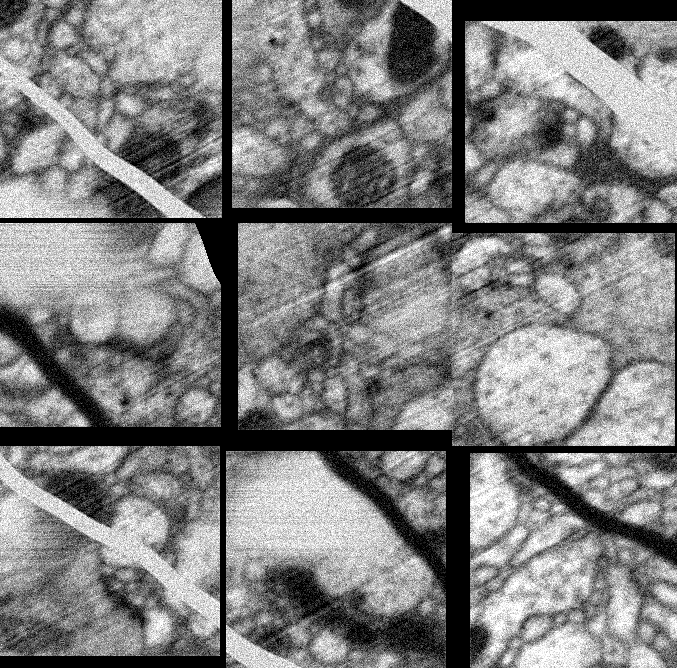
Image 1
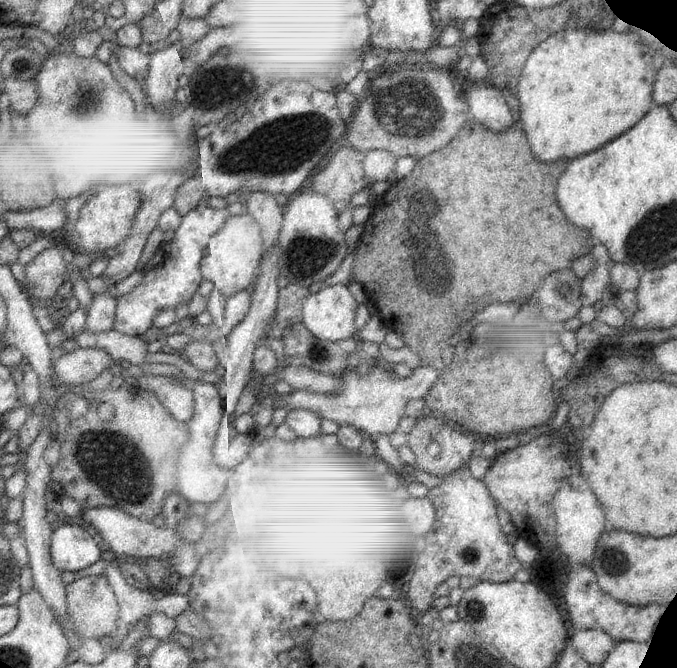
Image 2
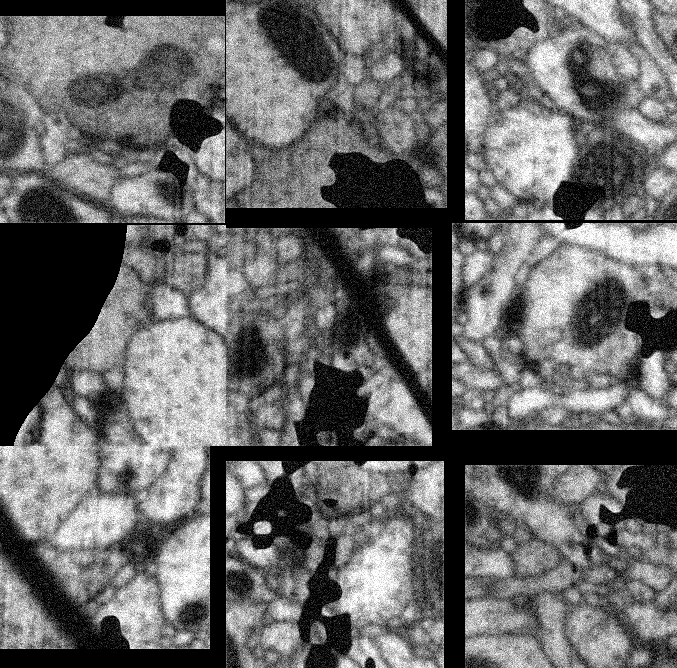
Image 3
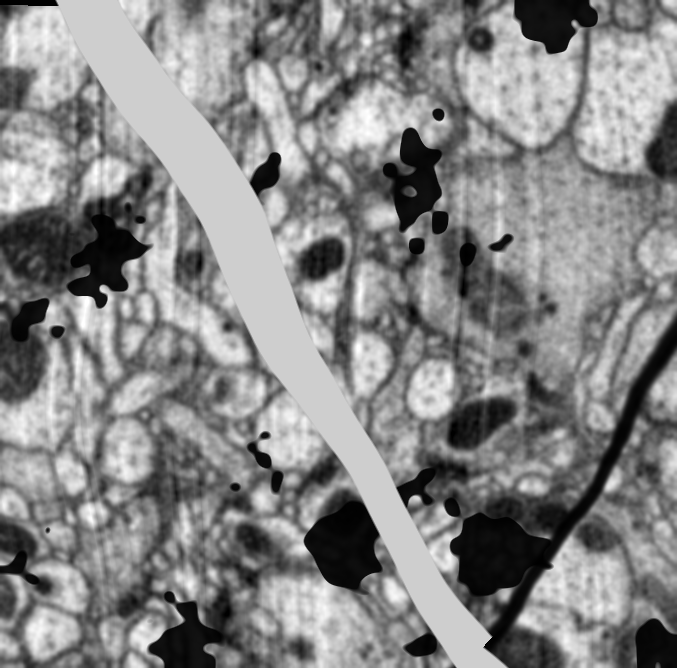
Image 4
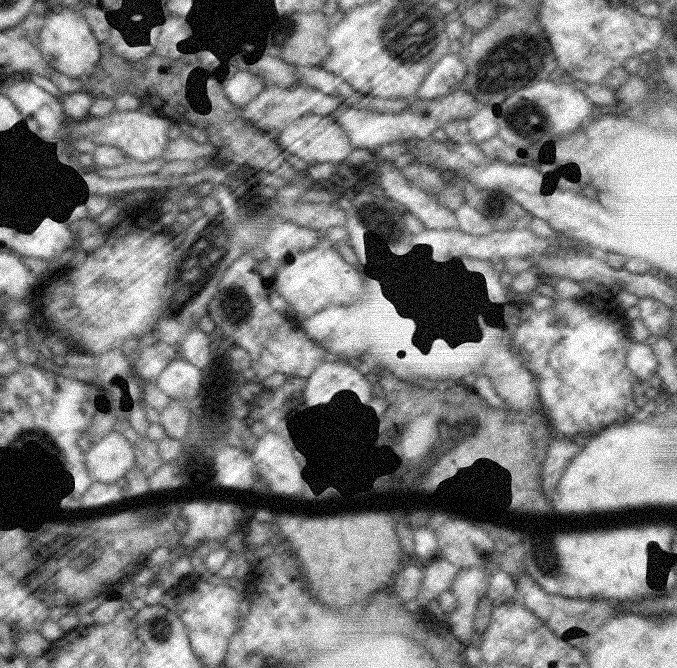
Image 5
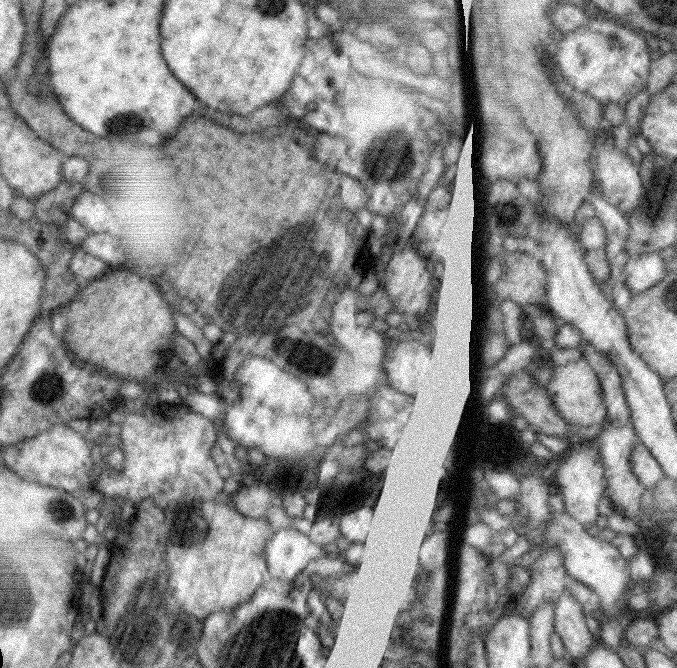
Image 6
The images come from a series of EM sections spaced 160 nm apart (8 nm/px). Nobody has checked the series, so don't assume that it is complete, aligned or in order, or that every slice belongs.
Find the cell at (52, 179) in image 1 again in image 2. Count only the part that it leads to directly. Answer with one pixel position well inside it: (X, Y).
(229, 11)

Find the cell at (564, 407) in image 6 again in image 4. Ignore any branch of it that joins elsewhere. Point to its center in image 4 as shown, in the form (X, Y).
(130, 456)

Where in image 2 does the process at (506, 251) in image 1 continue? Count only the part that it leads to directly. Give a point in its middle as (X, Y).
(459, 6)

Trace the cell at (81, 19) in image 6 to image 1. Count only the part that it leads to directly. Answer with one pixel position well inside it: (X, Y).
(646, 430)

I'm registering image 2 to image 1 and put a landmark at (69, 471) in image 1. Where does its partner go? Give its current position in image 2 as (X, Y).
(269, 242)

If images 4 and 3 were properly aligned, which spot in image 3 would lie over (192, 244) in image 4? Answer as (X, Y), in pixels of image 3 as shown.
(668, 21)

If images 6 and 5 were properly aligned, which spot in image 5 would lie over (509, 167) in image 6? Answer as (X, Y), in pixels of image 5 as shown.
(540, 211)

